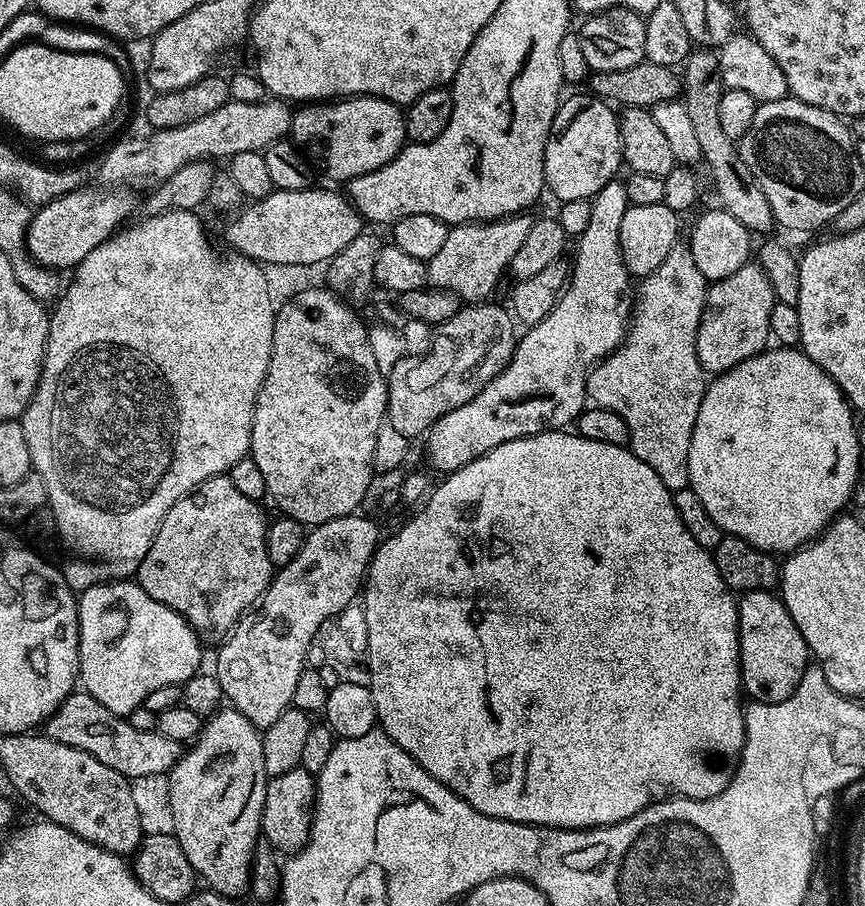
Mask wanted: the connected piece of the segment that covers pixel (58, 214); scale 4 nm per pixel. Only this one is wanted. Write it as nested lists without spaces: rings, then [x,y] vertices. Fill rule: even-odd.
[[[85,186],[83,188],[79,188],[76,192],[71,192],[70,194],[66,194],[62,198],[58,198],[57,200],[51,200],[49,204],[45,204],[43,206],[37,207],[35,209],[34,215],[32,217],[31,222],[29,222],[28,227],[26,229],[26,251],[29,256],[32,257],[33,260],[36,261],[37,264],[46,267],[46,268],[54,268],[57,270],[63,270],[63,268],[68,268],[67,270],[75,269],[77,264],[82,262],[82,258],[86,258],[86,254],[90,254],[90,250],[94,250],[100,245],[102,242],[106,242],[114,233],[125,223],[124,219],[127,218],[128,215],[131,214],[132,211],[137,211],[138,208],[138,196],[136,200],[136,196],[134,191],[132,190],[105,190],[103,187],[100,188],[92,188],[93,186]]]

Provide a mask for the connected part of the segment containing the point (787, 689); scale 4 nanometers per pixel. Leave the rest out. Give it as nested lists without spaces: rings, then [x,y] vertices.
[[[775,591],[767,592],[746,592],[739,597],[738,611],[740,613],[740,682],[745,693],[752,695],[751,699],[758,704],[777,704],[778,702],[786,702],[786,698],[790,698],[790,694],[794,694],[794,690],[798,690],[798,682],[802,682],[804,672],[810,667],[810,653],[806,642],[802,638],[802,634],[798,630],[798,626],[794,626],[794,618],[790,618],[790,614],[786,610],[784,601],[780,599]]]

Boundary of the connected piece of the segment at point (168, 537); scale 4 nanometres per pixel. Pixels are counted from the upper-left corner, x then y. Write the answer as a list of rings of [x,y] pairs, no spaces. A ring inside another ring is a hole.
[[[226,474],[215,476],[206,482],[202,482],[193,492],[186,494],[178,502],[174,502],[174,506],[170,506],[170,510],[162,518],[158,534],[154,538],[150,550],[146,550],[146,558],[142,558],[140,569],[134,573],[135,583],[139,584],[142,590],[146,590],[146,594],[150,594],[150,598],[162,602],[162,606],[170,606],[170,610],[174,610],[183,620],[187,620],[189,626],[195,630],[197,636],[201,638],[207,638],[207,636],[227,637],[228,633],[240,621],[240,617],[249,611],[259,601],[260,597],[263,596],[264,592],[268,589],[268,583],[272,581],[274,575],[274,569],[270,562],[270,554],[266,554],[266,530],[268,529],[270,520],[269,517],[264,517],[264,512],[260,507],[261,505],[257,501],[242,495],[235,488],[234,482],[230,482],[230,478]]]

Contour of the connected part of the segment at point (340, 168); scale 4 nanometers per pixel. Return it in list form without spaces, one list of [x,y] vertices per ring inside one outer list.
[[[357,96],[340,98],[335,102],[316,102],[301,108],[304,109],[297,111],[292,118],[291,139],[315,161],[319,171],[321,168],[332,180],[347,182],[355,176],[370,174],[370,170],[386,166],[386,162],[394,159],[406,143],[404,112],[389,100],[380,100],[377,96]]]

